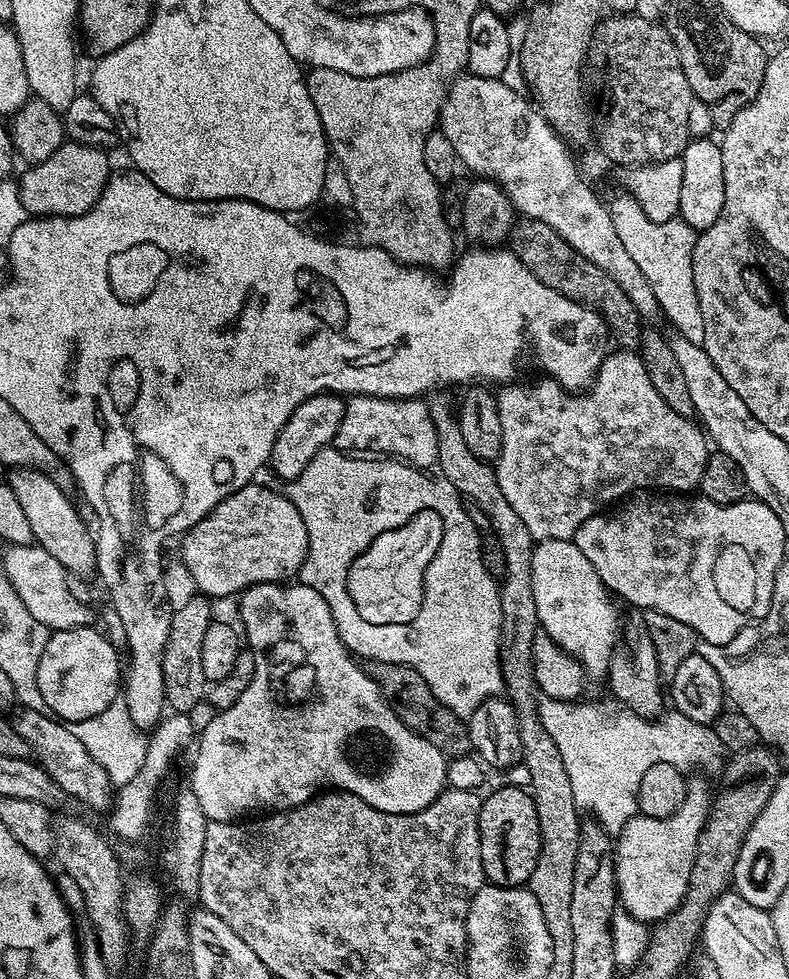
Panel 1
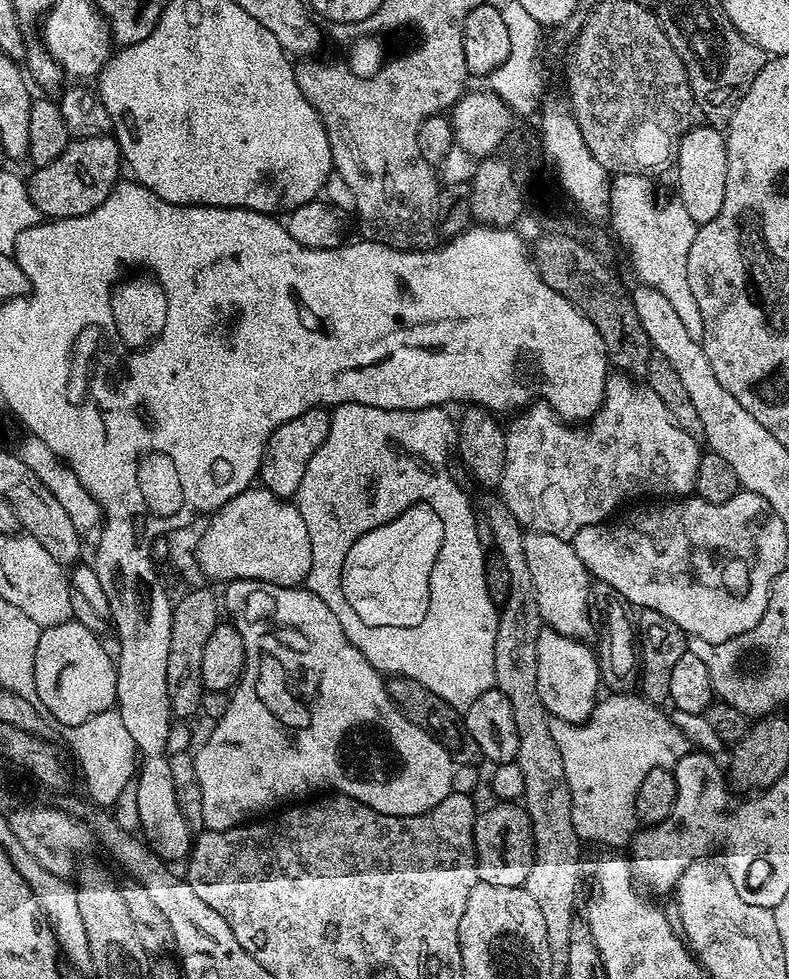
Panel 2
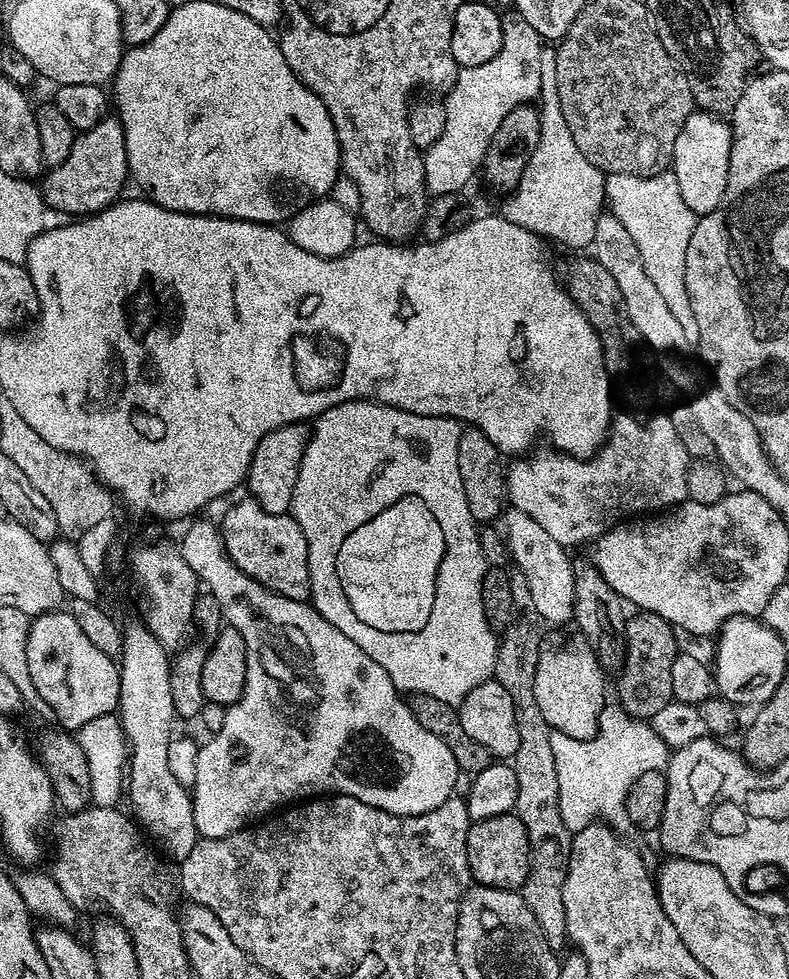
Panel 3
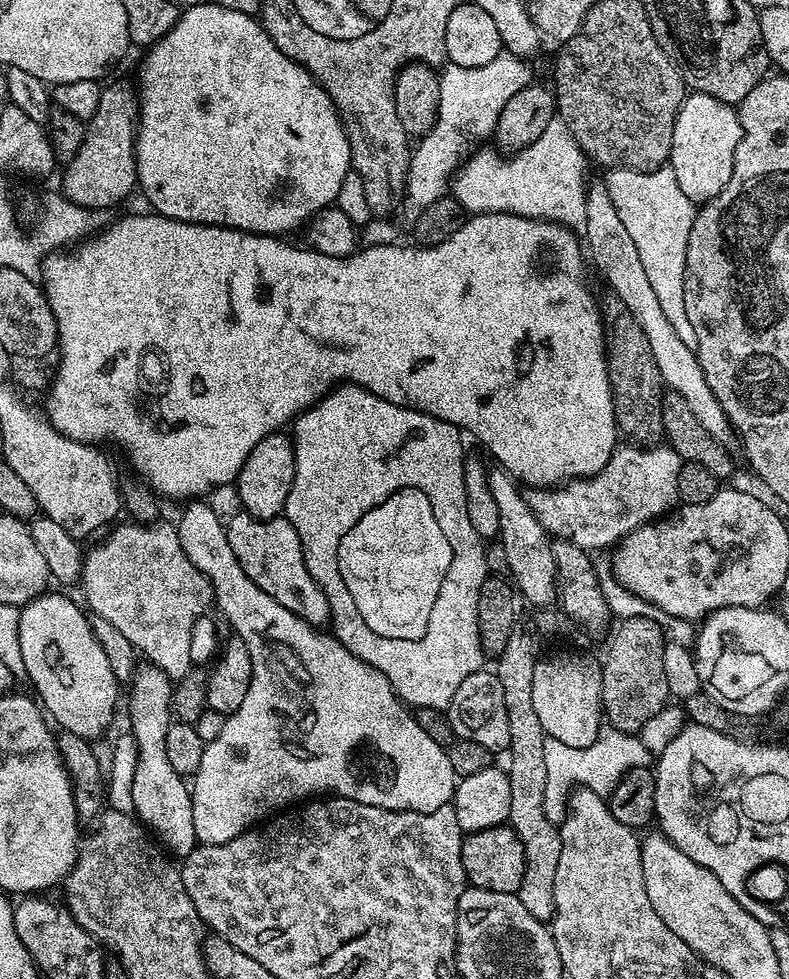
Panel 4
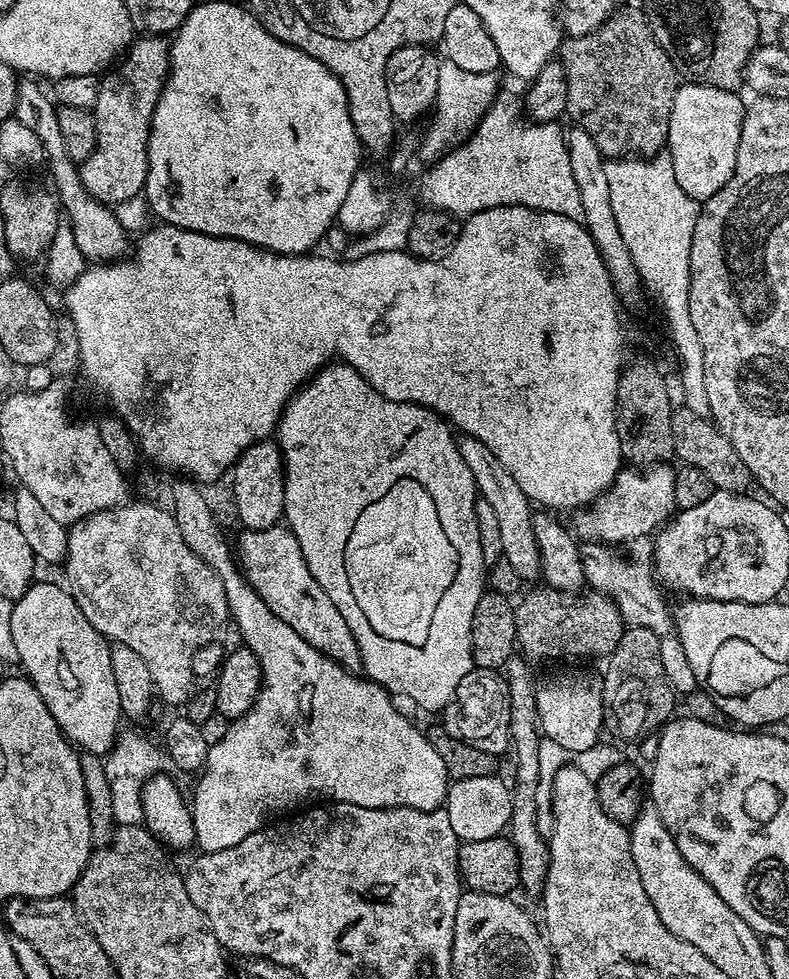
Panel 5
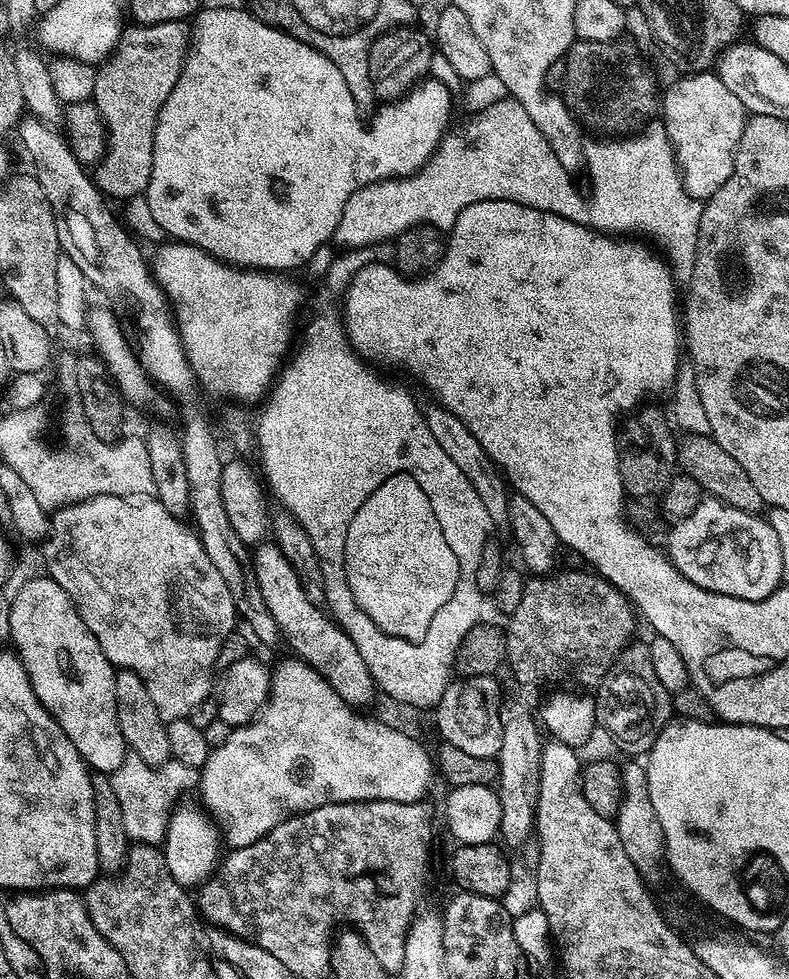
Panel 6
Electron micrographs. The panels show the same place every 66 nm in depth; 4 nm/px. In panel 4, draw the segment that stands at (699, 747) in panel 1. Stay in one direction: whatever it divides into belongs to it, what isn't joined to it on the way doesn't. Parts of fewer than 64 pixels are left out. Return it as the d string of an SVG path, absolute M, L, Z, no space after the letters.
M606 726L601 729L594 744L588 748L570 748L556 738L545 735L546 751L546 795L543 805L552 824L561 825L567 816L567 802L574 787L584 787L606 796L629 770L647 767L652 760L649 750L637 735L620 732Z

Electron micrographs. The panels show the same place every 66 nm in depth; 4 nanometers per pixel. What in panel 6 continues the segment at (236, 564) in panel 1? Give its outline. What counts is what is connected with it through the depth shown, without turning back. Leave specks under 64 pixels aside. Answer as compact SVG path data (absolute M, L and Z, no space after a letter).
M275 542L255 545L250 565L262 592L262 599L266 602L266 610L270 610L277 629L283 635L284 632L288 635L288 644L296 651L293 653L323 674L347 704L364 706L360 704L370 701L372 695L377 695L376 683L372 681L366 662L362 662L362 654L358 654L358 646L354 646L344 629L323 607L320 609L308 597L304 589L307 588L305 581L301 580L279 545Z

